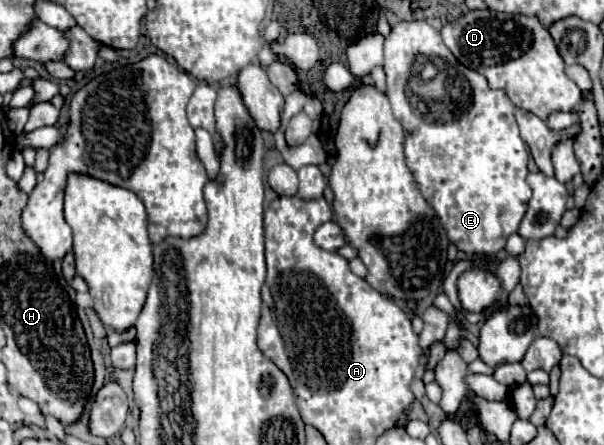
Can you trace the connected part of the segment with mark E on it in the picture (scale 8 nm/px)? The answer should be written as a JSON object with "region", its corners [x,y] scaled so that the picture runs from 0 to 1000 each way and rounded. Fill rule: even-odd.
{"region":[[[661,47],[647,65],[647,79],[637,88],[637,164],[641,218],[657,272],[671,290],[671,366],[684,389],[694,434],[733,506],[743,542],[776,578],[813,578],[836,560],[839,533],[856,524],[879,447],[879,420],[869,407],[876,389],[876,344],[859,308],[853,236],[846,222],[833,200],[813,200],[796,164],[767,151],[740,110],[727,70],[704,47]],[[717,133],[720,173],[710,178],[700,164],[707,164],[707,142],[717,142]]]}

